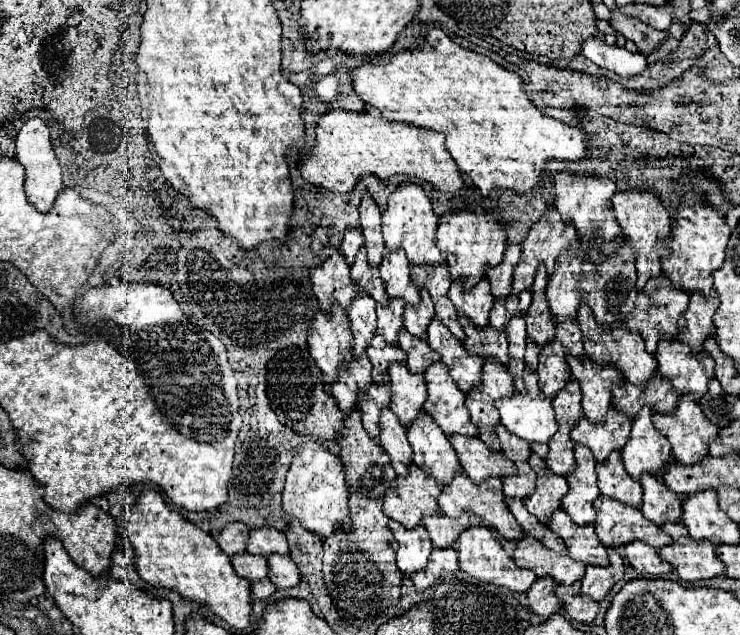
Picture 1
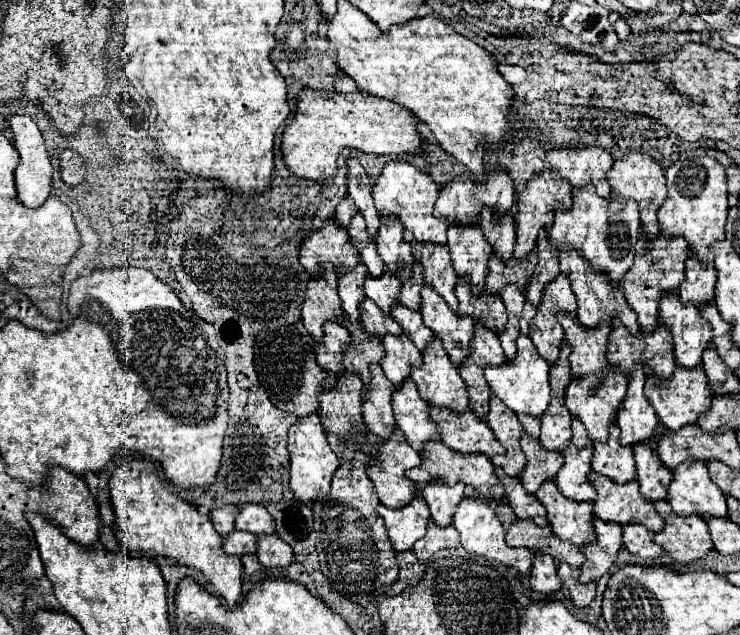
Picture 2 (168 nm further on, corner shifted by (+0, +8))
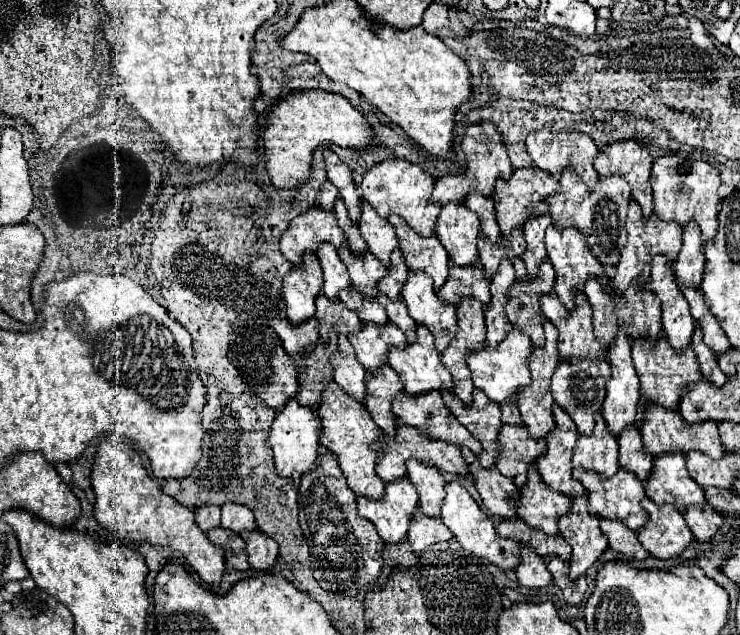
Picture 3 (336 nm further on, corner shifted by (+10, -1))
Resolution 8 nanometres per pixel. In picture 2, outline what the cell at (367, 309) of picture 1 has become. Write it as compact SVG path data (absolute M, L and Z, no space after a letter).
M358 261L358 265L354 269L350 269L350 273L338 273L338 295L342 301L342 309L348 315L348 321L356 323L360 319L360 311L358 311L358 303L364 299L364 279L366 279L366 265L362 265L362 261Z

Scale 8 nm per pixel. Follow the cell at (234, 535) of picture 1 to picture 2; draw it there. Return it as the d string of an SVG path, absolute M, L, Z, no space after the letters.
M224 505L220 509L214 509L210 513L210 519L212 519L212 525L214 529L220 533L220 535L228 535L232 529L234 529L234 519L238 515L238 507L234 505Z

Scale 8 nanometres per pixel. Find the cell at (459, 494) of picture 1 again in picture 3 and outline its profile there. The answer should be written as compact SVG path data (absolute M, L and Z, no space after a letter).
M400 424L398 438L388 438L388 436L384 438L384 458L376 466L376 472L380 474L380 478L384 482L392 482L392 480L404 478L406 476L406 460L408 458L416 458L416 460L420 460L424 464L430 464L430 466L434 466L438 470L444 470L444 472L456 472L456 476L460 476L460 478L470 474L458 446L452 446L452 444L446 444L446 442L440 442L440 440L432 440L432 438L416 432L416 428Z

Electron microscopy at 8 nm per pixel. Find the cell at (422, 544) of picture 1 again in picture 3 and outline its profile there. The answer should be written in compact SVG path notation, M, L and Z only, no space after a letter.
M408 478L388 482L380 502L358 498L358 514L376 526L384 544L400 544L406 540L416 506L418 494Z

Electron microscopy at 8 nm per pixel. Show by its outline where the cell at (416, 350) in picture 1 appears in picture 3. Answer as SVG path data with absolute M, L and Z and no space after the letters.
M382 294L376 296L376 302L384 306L384 310L388 312L388 320L390 320L394 326L398 326L398 328L406 334L408 344L416 342L416 322L412 322L412 318L408 316L404 302L390 302L390 300L388 300L386 296L382 296Z

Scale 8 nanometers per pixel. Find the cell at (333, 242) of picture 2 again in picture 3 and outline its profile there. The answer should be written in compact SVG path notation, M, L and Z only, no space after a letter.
M314 206L290 222L290 228L280 238L280 252L288 262L300 266L304 264L304 254L316 252L322 242L340 248L344 240L344 232L338 228L334 212L324 212Z

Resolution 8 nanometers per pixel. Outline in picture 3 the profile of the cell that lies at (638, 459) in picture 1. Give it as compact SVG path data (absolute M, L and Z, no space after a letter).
M622 330L618 332L614 346L610 346L610 350L608 350L608 362L612 368L612 376L606 384L606 400L602 404L602 416L608 424L610 434L618 438L626 428L636 424L636 408L638 408L638 400L640 400L638 374L636 374L632 358L630 358L630 340L626 338L626 334Z

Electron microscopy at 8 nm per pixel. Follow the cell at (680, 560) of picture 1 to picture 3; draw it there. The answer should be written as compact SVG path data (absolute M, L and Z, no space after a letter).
M644 498L642 508L650 520L638 532L638 540L652 556L662 560L676 558L694 542L684 516L674 506L656 506L650 498Z

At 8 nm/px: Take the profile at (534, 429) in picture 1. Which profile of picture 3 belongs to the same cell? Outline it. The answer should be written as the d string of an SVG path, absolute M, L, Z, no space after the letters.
M510 330L508 338L504 338L504 344L498 348L484 348L480 352L474 352L466 358L474 386L482 390L492 402L504 404L504 402L514 402L518 398L518 392L532 382L530 378L530 356L532 356L532 342L526 334L520 334L518 330Z

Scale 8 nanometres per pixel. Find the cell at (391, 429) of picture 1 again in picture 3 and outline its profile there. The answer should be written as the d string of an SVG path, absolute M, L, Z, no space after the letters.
M338 338L338 352L332 358L334 382L356 402L364 404L366 398L366 370L358 362L348 338Z

